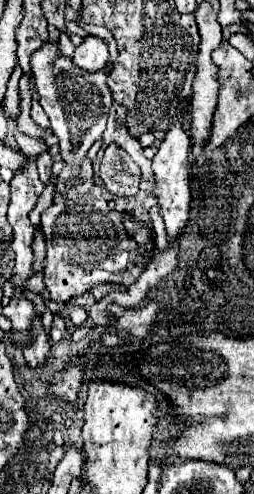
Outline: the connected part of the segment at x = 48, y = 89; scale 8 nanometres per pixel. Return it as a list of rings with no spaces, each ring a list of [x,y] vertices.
[[[50,40],[32,54],[30,66],[36,92],[40,94],[40,104],[50,118],[54,134],[60,138],[60,154],[66,164],[58,176],[56,190],[68,198],[80,198],[90,192],[94,184],[92,162],[86,160],[86,152],[106,130],[106,118],[114,104],[106,84],[110,70],[100,70],[96,74],[80,72],[76,64],[72,64],[72,58],[62,56],[60,44]]]

